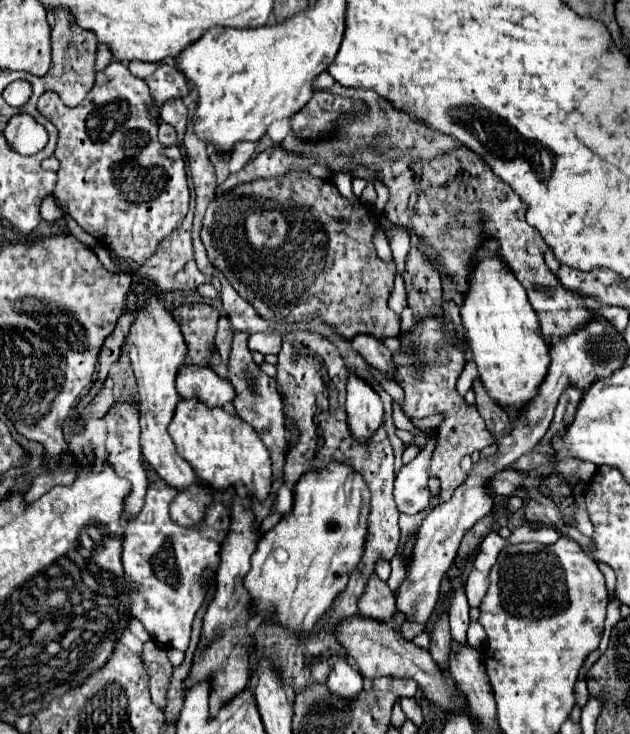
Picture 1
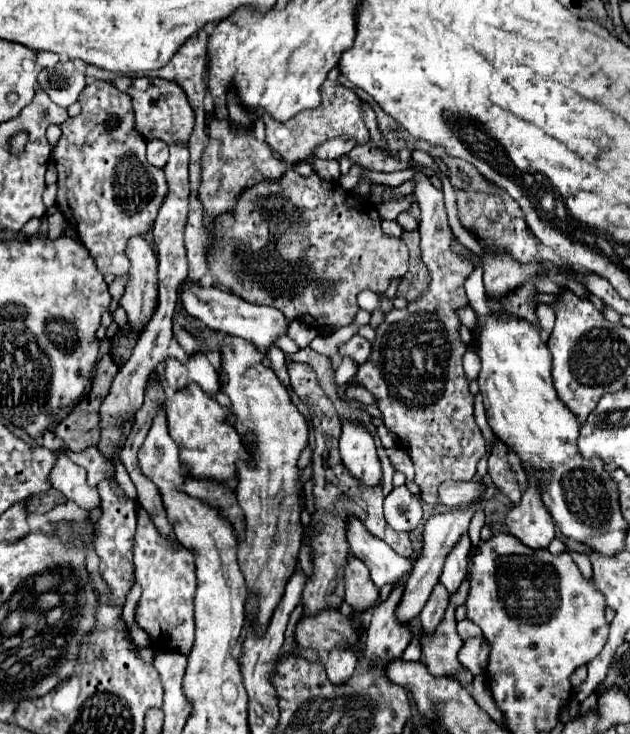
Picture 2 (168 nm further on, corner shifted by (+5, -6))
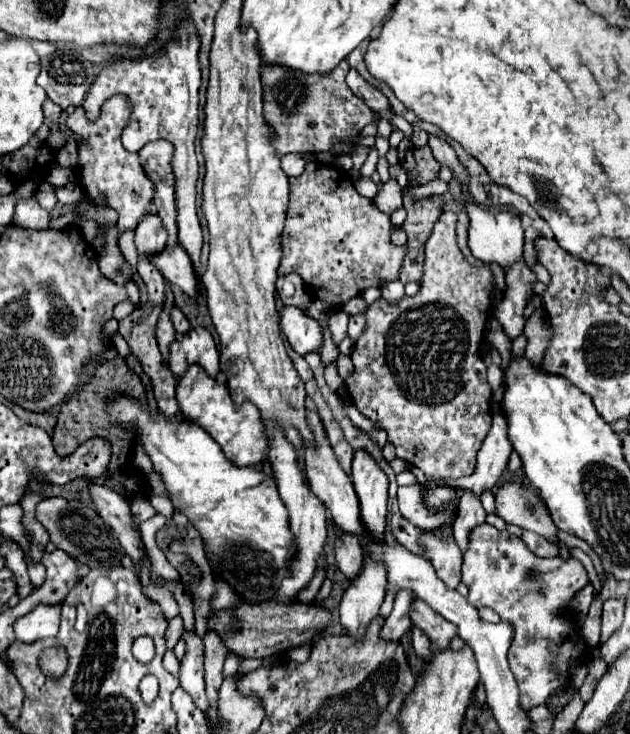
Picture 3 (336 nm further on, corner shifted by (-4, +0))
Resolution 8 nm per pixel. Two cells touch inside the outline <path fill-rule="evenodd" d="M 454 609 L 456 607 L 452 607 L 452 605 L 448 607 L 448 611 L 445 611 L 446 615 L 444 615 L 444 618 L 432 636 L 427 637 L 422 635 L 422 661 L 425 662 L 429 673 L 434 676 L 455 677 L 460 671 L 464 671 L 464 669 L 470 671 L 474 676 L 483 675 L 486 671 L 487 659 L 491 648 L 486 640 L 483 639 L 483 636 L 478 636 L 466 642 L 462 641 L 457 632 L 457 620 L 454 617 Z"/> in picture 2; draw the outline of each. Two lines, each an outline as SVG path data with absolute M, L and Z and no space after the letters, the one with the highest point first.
M452 605L448 607L446 615L432 636L422 635L422 661L434 676L455 677L466 669L458 660L458 653L465 641L458 635L454 609L456 607Z
M478 636L464 643L458 653L458 660L472 675L483 675L486 671L490 649L483 636Z

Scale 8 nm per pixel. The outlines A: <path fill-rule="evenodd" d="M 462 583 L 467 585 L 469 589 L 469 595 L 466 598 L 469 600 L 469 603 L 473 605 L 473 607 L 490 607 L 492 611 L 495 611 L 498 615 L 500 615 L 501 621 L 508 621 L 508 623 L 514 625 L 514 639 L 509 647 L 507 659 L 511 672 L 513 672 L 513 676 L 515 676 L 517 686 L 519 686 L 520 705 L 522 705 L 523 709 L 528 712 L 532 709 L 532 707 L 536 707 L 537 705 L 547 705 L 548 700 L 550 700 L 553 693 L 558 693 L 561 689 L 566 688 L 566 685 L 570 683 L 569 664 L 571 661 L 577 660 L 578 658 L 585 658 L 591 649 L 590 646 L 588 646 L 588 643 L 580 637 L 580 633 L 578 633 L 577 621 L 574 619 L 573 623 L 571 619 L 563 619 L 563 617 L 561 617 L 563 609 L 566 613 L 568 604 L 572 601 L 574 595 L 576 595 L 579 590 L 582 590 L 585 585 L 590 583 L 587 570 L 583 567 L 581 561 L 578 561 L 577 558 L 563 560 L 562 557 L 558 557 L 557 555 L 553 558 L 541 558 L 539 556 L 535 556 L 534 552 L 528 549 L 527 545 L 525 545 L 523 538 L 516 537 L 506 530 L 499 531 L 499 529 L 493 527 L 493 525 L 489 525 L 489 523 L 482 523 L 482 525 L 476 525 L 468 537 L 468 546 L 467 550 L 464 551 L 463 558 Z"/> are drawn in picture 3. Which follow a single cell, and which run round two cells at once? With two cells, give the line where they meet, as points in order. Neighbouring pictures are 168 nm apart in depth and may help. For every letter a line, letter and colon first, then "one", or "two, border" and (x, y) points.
A: one

